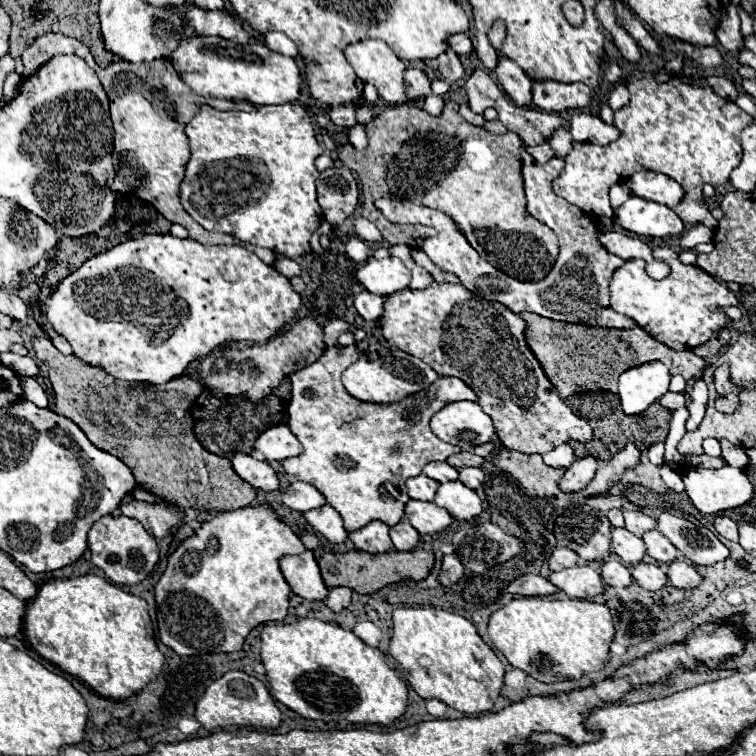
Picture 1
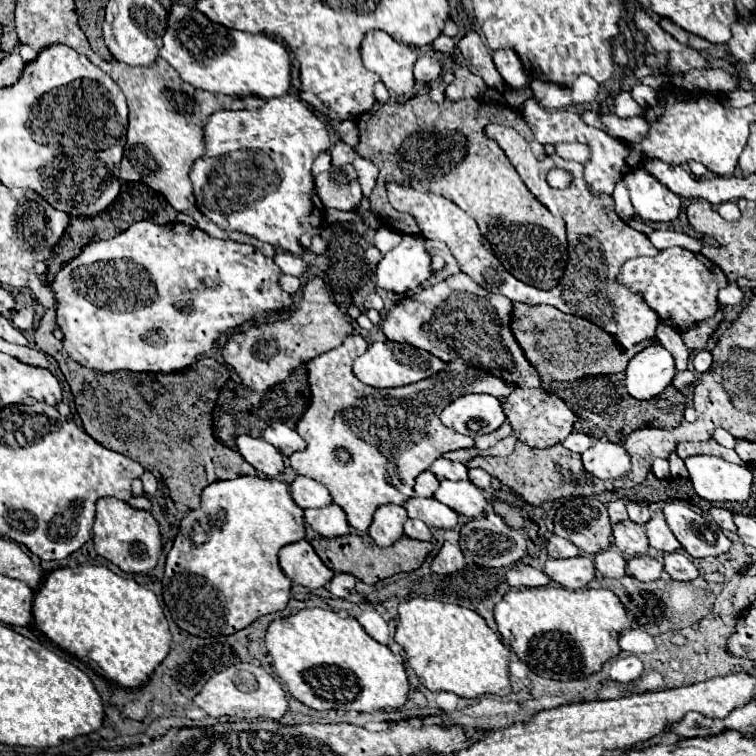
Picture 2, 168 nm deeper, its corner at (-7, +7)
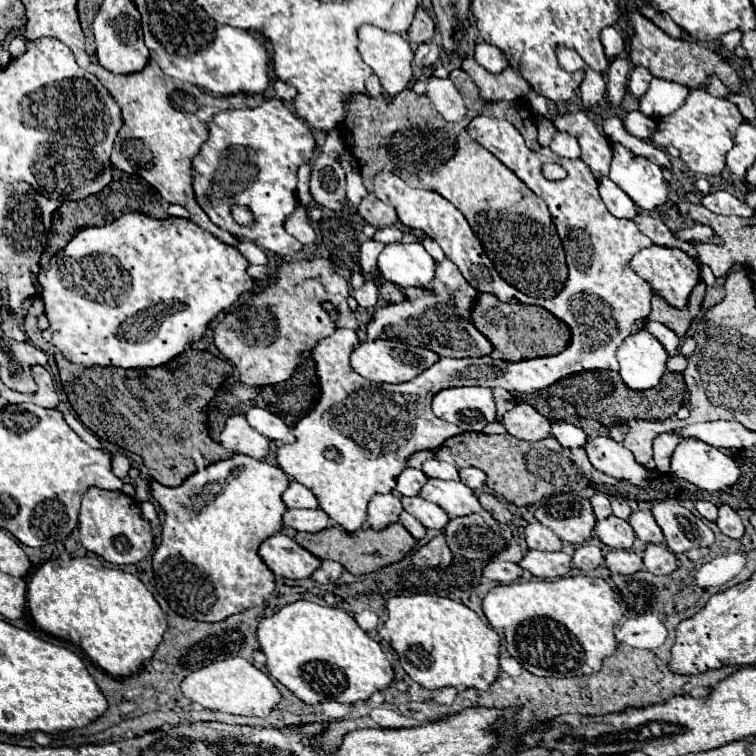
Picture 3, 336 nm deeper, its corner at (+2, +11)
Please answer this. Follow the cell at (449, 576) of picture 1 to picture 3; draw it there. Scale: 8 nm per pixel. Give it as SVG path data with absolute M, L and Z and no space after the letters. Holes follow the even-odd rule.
M436 535L434 539L430 539L424 547L420 547L414 557L412 563L418 567L446 567L452 561L452 553L444 541L444 535Z

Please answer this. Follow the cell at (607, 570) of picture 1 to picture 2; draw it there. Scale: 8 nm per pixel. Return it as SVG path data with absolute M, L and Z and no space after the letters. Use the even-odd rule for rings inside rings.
M601 551L595 555L595 567L605 577L621 579L627 573L627 559L619 551Z

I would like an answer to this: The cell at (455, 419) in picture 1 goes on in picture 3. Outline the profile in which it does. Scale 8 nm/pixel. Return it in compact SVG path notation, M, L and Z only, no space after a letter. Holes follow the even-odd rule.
M448 387L432 399L432 411L440 419L458 425L462 431L482 431L486 423L496 421L496 403L488 387Z

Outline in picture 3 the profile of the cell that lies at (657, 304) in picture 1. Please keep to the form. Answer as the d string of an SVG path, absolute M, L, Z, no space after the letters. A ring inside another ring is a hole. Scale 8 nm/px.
M652 245L652 247L648 247L648 249L642 249L640 253L636 253L636 255L632 257L630 267L652 285L652 291L656 291L656 293L662 295L670 305L680 307L680 309L686 307L690 291L692 291L694 285L700 281L700 265L698 265L692 257L688 257L684 251L672 249L672 247Z

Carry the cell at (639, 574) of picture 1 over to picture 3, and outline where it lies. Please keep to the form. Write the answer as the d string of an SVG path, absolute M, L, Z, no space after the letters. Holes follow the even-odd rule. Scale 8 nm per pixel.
M628 549L606 551L604 553L604 565L616 575L632 575L644 567L642 557L638 557L634 551L628 551Z

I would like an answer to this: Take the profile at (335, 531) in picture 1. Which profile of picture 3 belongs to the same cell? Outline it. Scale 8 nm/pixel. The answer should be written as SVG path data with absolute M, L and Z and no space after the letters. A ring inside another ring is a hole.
M288 509L282 517L286 529L318 533L328 527L328 515L322 509Z

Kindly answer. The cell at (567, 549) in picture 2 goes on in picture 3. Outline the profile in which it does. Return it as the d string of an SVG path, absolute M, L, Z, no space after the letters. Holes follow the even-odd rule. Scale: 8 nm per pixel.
M538 521L526 525L526 543L530 549L538 549L538 551L560 551L562 549L562 541L554 535L554 531L544 527Z

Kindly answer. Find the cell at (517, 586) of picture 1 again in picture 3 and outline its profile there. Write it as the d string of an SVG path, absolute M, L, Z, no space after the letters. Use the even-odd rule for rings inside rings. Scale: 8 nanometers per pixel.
M500 559L490 561L482 569L484 577L488 577L492 581L498 581L498 583L512 583L520 577L520 573L522 573L522 569L516 563L508 563L508 561L500 561Z

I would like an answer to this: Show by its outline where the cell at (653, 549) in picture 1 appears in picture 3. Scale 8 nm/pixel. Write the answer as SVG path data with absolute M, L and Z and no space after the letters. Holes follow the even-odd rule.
M650 509L632 511L628 523L632 525L636 537L642 539L644 543L662 543L664 541L664 535L660 533L660 527L656 525Z

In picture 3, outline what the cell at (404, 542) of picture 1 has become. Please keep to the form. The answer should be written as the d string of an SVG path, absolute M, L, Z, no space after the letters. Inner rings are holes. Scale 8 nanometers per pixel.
M406 511L400 515L400 523L410 531L410 535L414 539L422 539L426 535L426 527L418 519L414 519L410 513L406 513Z

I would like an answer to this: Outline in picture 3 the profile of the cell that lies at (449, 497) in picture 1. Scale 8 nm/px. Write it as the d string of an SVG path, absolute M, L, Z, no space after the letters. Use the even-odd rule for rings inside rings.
M430 479L420 491L420 497L440 505L450 517L462 517L462 515L478 513L482 509L472 489L468 489L460 481Z

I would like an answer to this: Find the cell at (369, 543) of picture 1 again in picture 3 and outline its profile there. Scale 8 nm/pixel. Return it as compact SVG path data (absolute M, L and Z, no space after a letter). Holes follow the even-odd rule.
M392 493L374 495L368 505L368 523L372 529L380 531L380 529L388 527L390 523L396 523L400 513L402 513L400 497L394 497Z

